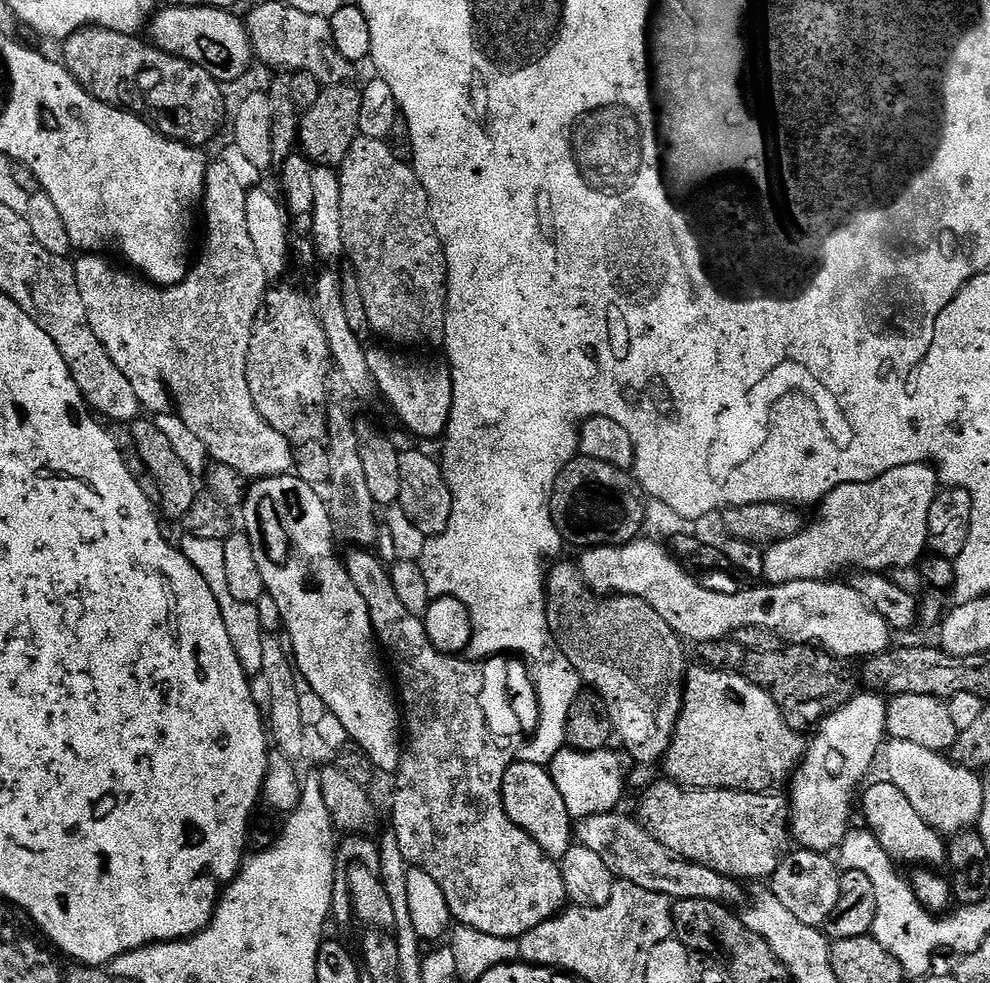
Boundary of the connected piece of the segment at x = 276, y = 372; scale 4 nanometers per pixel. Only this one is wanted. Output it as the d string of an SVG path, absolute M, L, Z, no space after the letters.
M292 286L273 287L265 293L264 301L268 304L268 308L259 308L256 315L256 321L252 327L252 337L250 338L250 350L246 358L246 382L250 386L250 398L254 398L254 406L258 410L258 414L262 414L262 418L274 428L279 434L286 438L286 442L292 448L295 456L295 475L299 476L302 482L313 486L327 485L330 478L330 470L332 463L330 462L330 454L328 453L328 410L330 401L328 401L328 384L326 379L332 375L331 356L329 354L329 342L326 338L324 327L321 326L318 310L315 301L311 295L306 296L304 293L296 290Z

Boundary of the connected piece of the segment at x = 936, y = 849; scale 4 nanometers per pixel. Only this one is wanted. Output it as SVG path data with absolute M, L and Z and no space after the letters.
M881 778L877 784L871 784L869 783L862 792L865 820L863 823L867 830L872 832L874 838L881 843L886 854L892 856L893 860L901 865L943 865L946 860L945 837L931 828L926 822L926 818L922 818L922 814L918 814L918 810L914 810L910 798L906 798L906 794L902 794L902 790L898 790L898 786L894 786L891 780Z

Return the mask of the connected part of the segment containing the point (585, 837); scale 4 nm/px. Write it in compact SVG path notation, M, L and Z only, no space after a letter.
M615 811L598 814L597 816L588 816L586 819L579 821L574 828L574 836L579 847L594 850L594 854L598 854L598 858L602 858L602 862L606 862L606 866L611 870L613 877L629 880L637 886L642 886L645 890L656 891L673 901L702 898L703 900L719 900L732 906L735 905L735 900L743 898L744 892L740 889L743 887L731 876L723 876L706 866L695 864L678 854L674 854L674 850L666 850L666 846L662 846L662 842L654 839L633 817L631 820L628 816L620 815L619 811Z

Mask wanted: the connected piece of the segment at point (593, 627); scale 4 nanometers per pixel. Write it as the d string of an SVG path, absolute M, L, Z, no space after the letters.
M575 563L556 564L547 569L544 614L546 625L560 647L559 655L569 660L572 671L606 702L615 735L624 743L623 751L628 751L640 764L659 765L668 753L684 705L686 663L681 637L668 625L666 618L640 596L597 595L588 587Z

